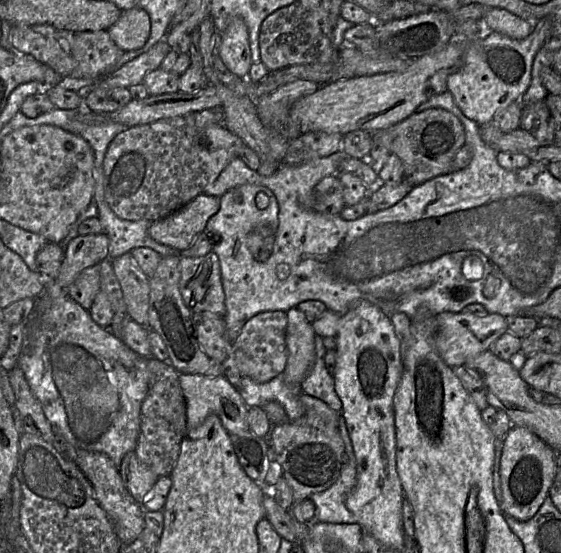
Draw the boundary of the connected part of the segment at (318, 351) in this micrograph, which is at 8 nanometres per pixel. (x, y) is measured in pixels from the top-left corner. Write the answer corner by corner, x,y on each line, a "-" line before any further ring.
315,335
314,344
315,361
301,383
301,389
304,393
322,400
331,409
341,412
343,405
335,391
334,377
325,366
324,356
327,349
322,337

